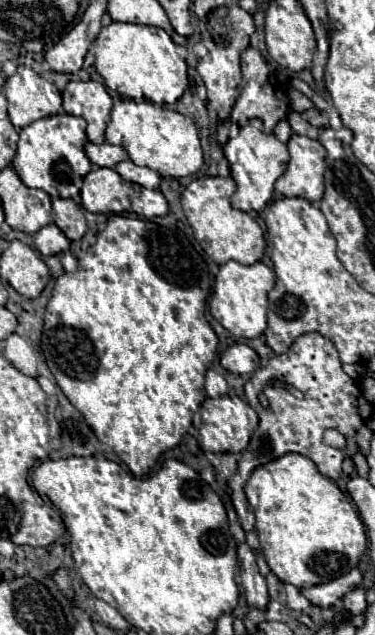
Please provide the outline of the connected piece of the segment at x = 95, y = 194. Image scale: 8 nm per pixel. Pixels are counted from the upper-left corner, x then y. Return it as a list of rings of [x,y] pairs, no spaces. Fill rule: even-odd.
[[[96,167],[84,177],[84,187],[80,189],[82,207],[92,213],[128,211],[128,189],[130,183],[124,181],[114,169]]]

